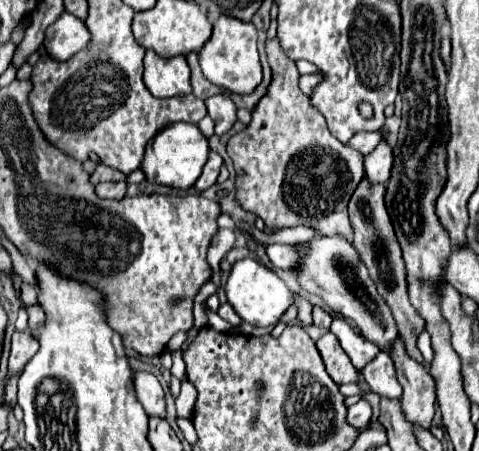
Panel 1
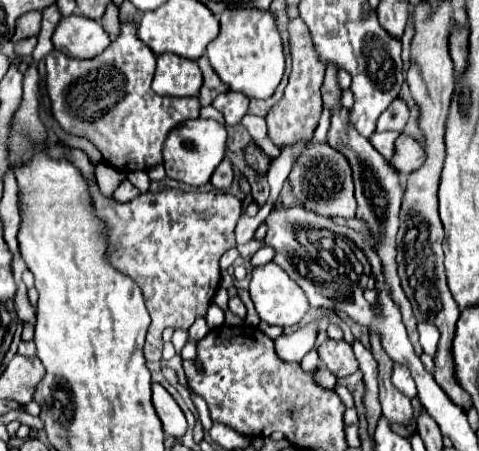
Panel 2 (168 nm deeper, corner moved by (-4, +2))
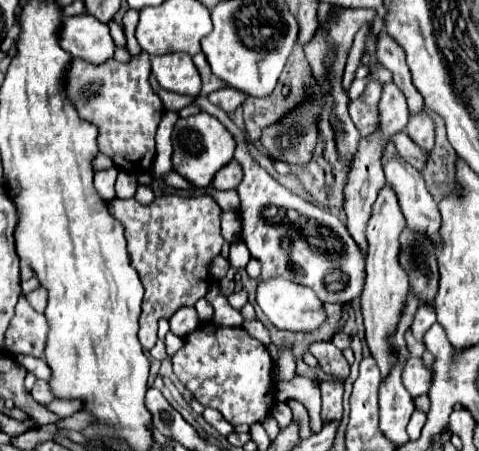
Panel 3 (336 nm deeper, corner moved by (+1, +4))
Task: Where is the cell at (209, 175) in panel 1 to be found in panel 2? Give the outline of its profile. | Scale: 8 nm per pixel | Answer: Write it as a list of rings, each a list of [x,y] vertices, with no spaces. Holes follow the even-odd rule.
[[[225,158],[225,162],[221,162],[221,166],[217,166],[217,170],[213,172],[213,178],[211,178],[211,184],[217,188],[217,190],[227,190],[231,186],[235,178],[235,172],[233,172],[233,166],[229,162],[229,158]]]

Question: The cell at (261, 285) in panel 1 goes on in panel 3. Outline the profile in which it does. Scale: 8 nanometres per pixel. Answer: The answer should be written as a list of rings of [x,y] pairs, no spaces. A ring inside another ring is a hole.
[[[272,278],[272,280],[258,280],[256,288],[256,304],[262,308],[266,318],[282,330],[298,332],[298,330],[314,330],[318,328],[324,320],[326,314],[322,310],[322,302],[316,298],[316,294],[300,284],[292,284],[290,280],[282,278]]]

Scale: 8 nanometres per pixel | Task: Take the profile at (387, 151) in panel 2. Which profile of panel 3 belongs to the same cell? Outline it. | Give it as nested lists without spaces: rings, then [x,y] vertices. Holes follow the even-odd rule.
[[[398,132],[398,134],[394,134],[394,136],[392,136],[392,144],[394,144],[396,152],[398,152],[406,162],[410,162],[414,168],[422,170],[424,162],[428,160],[428,154],[424,154],[424,152],[422,152],[422,150],[408,138],[406,132]]]

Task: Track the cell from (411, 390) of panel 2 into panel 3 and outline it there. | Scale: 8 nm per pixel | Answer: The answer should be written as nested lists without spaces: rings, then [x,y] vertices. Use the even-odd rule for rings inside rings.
[[[408,358],[404,366],[404,388],[408,388],[412,396],[426,394],[430,388],[430,378],[432,370],[426,368],[420,358]]]

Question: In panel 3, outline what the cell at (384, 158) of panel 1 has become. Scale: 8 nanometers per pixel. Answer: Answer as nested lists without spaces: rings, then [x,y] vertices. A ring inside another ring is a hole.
[[[416,114],[410,118],[406,132],[410,140],[414,140],[416,146],[420,146],[424,152],[430,152],[434,146],[434,122],[428,114]]]

